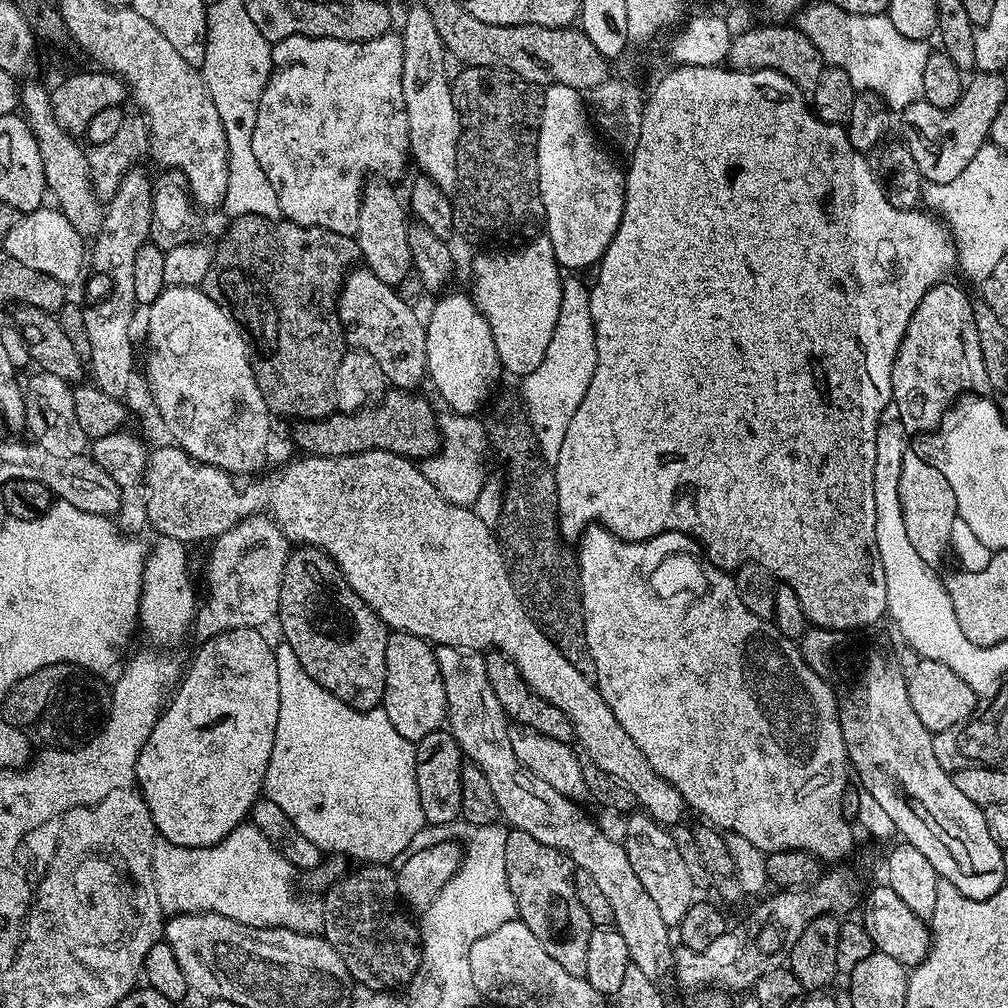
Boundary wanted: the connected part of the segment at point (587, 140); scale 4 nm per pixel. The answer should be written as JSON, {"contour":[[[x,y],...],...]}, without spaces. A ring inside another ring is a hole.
{"contour":[[[549,84],[543,89],[540,133],[536,135],[542,224],[546,229],[548,240],[554,246],[556,261],[564,270],[588,267],[591,269],[593,266],[599,265],[600,259],[604,257],[606,246],[610,246],[610,242],[618,230],[618,222],[622,222],[625,173],[622,171],[621,165],[619,168],[600,149],[595,135],[597,136],[597,133],[590,123],[590,116],[586,111],[586,104],[581,93],[577,92],[575,88],[561,84]]]}

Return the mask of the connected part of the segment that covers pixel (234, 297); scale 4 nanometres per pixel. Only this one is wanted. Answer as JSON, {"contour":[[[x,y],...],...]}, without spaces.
{"contour":[[[246,214],[231,223],[220,245],[215,245],[202,289],[214,302],[226,305],[232,319],[246,330],[255,351],[260,351],[260,356],[252,356],[252,369],[269,413],[276,418],[292,416],[293,421],[322,420],[336,408],[335,374],[346,351],[346,332],[334,305],[346,273],[361,263],[357,241],[325,228],[307,228],[287,218],[271,220]]]}

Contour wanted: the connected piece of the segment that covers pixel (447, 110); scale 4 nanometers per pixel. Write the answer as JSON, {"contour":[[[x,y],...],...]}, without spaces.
{"contour":[[[422,2],[409,6],[404,16],[402,39],[402,90],[410,156],[414,164],[416,160],[423,175],[432,179],[443,192],[452,194],[458,178],[456,147],[460,141],[460,115],[454,106],[450,72],[444,69],[444,43],[438,34],[438,26],[434,26],[434,18],[430,18],[430,10],[426,10]]]}

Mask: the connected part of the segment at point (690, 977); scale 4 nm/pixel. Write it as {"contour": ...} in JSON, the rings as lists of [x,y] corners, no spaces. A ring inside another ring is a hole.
{"contour":[[[744,926],[729,927],[706,951],[684,954],[681,959],[679,957],[674,964],[674,977],[692,989],[713,986],[730,992],[744,992],[755,987],[758,978],[766,974],[766,971],[781,967],[791,952],[792,948],[784,948],[780,956],[772,956],[772,960],[768,960],[768,952],[760,952],[760,937],[750,935],[749,927],[748,930]]]}

